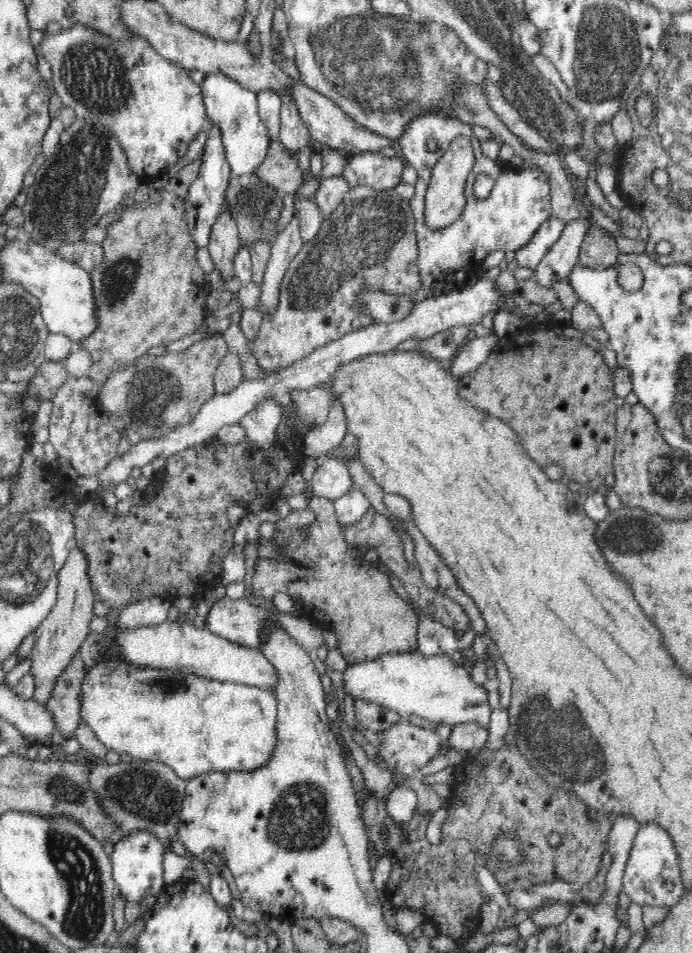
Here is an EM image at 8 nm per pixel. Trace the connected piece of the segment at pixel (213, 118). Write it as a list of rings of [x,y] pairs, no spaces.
[[[224,73],[207,74],[200,85],[209,127],[217,126],[232,175],[252,173],[264,160],[270,144],[268,131],[258,116],[257,93]]]

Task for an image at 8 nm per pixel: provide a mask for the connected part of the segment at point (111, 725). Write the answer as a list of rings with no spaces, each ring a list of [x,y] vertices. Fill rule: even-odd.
[[[109,632],[104,640],[88,645],[94,649],[96,656],[94,666],[89,671],[84,672],[82,686],[80,686],[80,722],[85,721],[95,736],[106,745],[108,750],[114,750],[119,754],[123,752],[129,754],[134,760],[160,761],[174,770],[178,777],[189,781],[192,777],[205,772],[218,771],[250,771],[260,768],[264,762],[271,759],[276,749],[276,690],[266,687],[256,687],[256,685],[240,684],[232,681],[219,681],[196,676],[192,673],[180,673],[172,670],[159,670],[158,668],[135,668],[128,667],[123,660],[105,658],[108,648],[115,643],[115,633]]]

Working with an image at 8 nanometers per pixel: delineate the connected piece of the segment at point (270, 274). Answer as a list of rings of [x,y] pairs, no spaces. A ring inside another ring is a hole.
[[[294,215],[288,225],[275,236],[270,246],[270,257],[263,276],[260,302],[256,309],[262,316],[271,315],[275,311],[279,284],[286,274],[292,259],[302,250],[304,244],[300,234],[300,219]]]

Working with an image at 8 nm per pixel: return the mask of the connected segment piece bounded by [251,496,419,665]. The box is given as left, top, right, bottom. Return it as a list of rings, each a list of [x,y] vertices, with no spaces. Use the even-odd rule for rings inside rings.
[[[312,497],[310,508],[315,512],[316,520],[311,524],[310,534],[304,535],[300,528],[292,532],[292,537],[283,546],[274,546],[278,554],[276,559],[262,558],[252,577],[252,594],[258,598],[272,600],[278,594],[288,594],[292,600],[300,600],[302,614],[319,623],[323,628],[335,632],[338,650],[342,660],[348,665],[374,660],[388,653],[411,653],[418,651],[417,614],[408,606],[390,585],[389,577],[376,563],[364,559],[360,548],[345,541],[343,529],[338,523],[333,501],[322,497]]]

